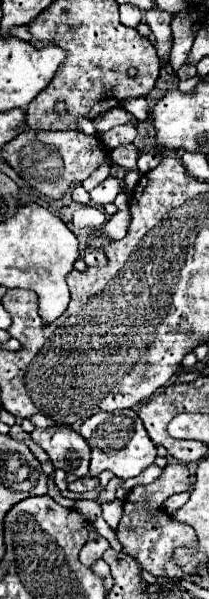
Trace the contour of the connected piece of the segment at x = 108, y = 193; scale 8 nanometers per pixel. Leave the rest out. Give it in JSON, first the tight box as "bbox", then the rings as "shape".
{"bbox":[90,176,122,206],"shape":[[[110,176],[98,188],[90,191],[90,200],[94,206],[104,206],[106,202],[114,202],[114,198],[118,196],[118,192],[122,192],[120,180],[114,178],[114,176]]]}

